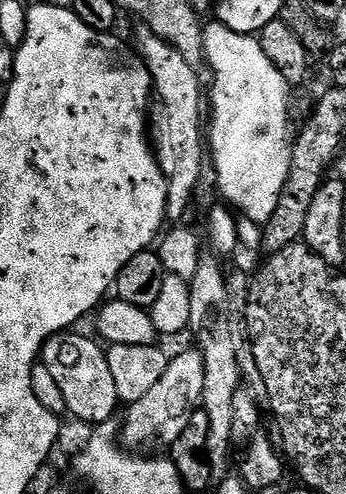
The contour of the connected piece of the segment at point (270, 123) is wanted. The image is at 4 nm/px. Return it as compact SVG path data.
M220 22L208 23L203 34L203 56L215 81L209 84L209 156L215 159L213 171L218 195L223 195L239 216L265 225L273 218L281 192L291 169L291 151L295 146L291 132L292 85L285 82L281 70L269 62L254 35L235 33Z

